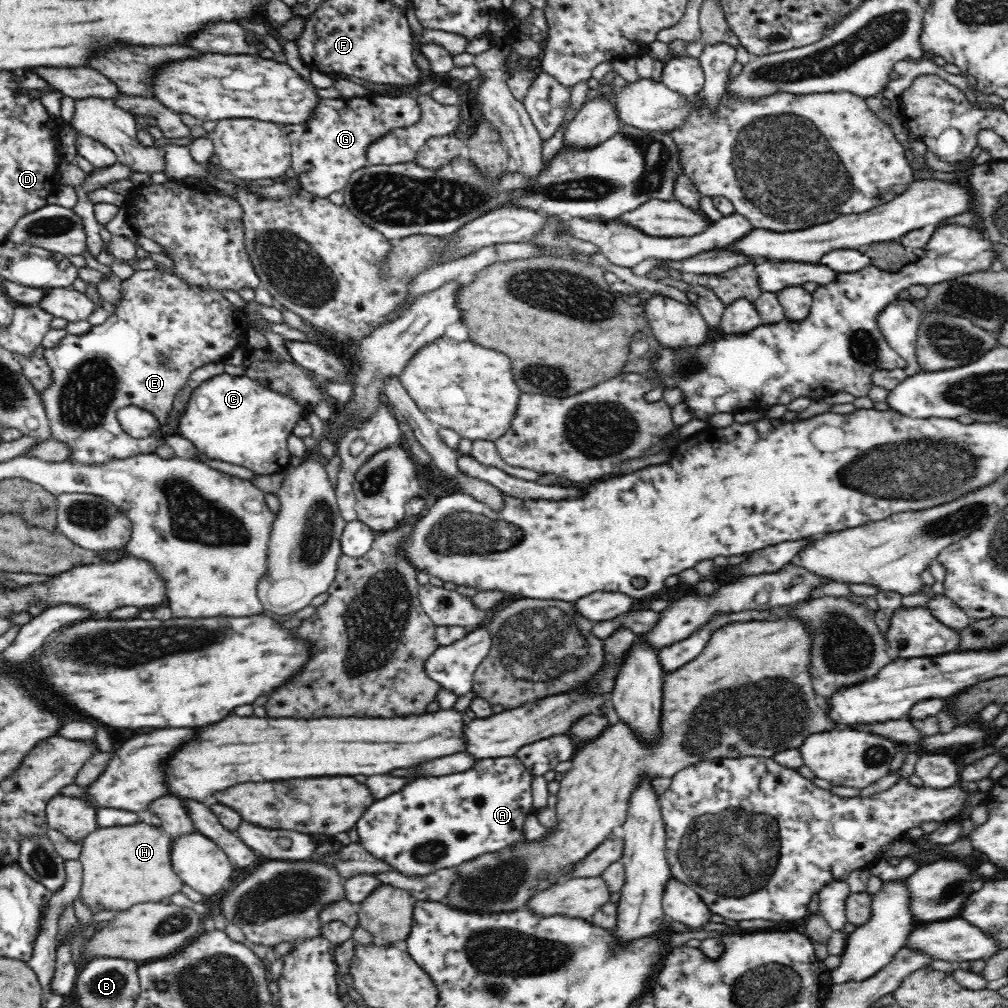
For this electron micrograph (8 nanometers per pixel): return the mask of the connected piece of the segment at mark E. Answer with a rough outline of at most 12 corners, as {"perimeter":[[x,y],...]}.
{"perimeter":[[134,271],[103,324],[43,351],[70,463],[157,452],[190,373],[245,347],[222,293]]}

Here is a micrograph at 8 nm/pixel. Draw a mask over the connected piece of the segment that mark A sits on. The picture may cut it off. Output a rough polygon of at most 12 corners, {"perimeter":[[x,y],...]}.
{"perimeter":[[515,757],[410,781],[359,843],[426,876],[525,840],[535,776]]}

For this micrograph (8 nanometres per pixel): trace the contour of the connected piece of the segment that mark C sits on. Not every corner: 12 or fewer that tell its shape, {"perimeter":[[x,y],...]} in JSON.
{"perimeter":[[248,375],[192,389],[174,434],[208,463],[284,474],[307,412]]}

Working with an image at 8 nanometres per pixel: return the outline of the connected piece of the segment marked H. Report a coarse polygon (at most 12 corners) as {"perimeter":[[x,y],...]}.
{"perimeter":[[102,827],[77,859],[93,915],[182,892],[172,837]]}

